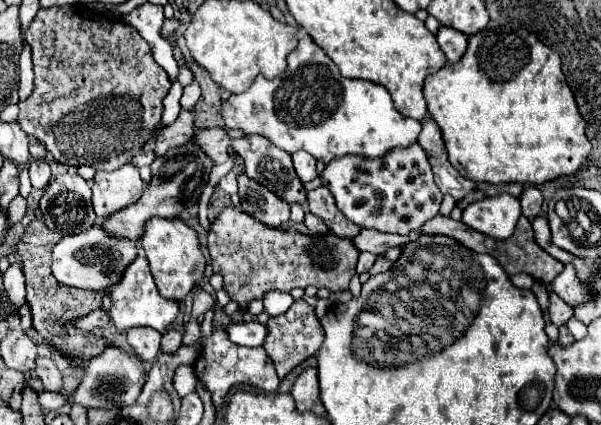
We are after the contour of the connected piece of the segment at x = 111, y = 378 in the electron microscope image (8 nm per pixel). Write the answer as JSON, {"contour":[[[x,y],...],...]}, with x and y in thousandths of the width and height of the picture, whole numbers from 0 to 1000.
{"contour":[[[180,816],[173,831],[166,831],[163,840],[156,840],[146,859],[143,859],[143,882],[133,901],[133,911],[120,925],[120,929],[97,929],[97,925],[80,925],[80,920],[67,920],[63,925],[63,948],[73,962],[100,962],[106,958],[113,944],[120,948],[133,948],[143,962],[150,958],[170,958],[170,962],[200,962],[206,953],[220,953],[226,944],[226,934],[236,920],[236,906],[243,896],[243,873],[240,873],[240,854],[226,840],[216,835],[196,816]]]}

